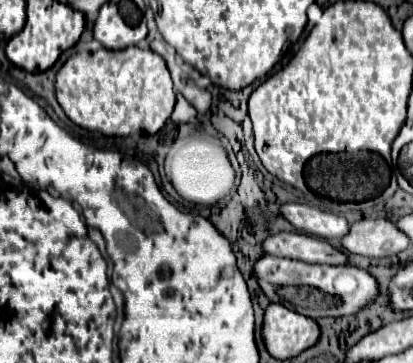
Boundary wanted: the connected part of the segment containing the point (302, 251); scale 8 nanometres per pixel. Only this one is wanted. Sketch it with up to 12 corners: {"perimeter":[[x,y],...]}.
{"perimeter":[[278,232],[264,252],[310,264],[346,264],[322,238]]}

